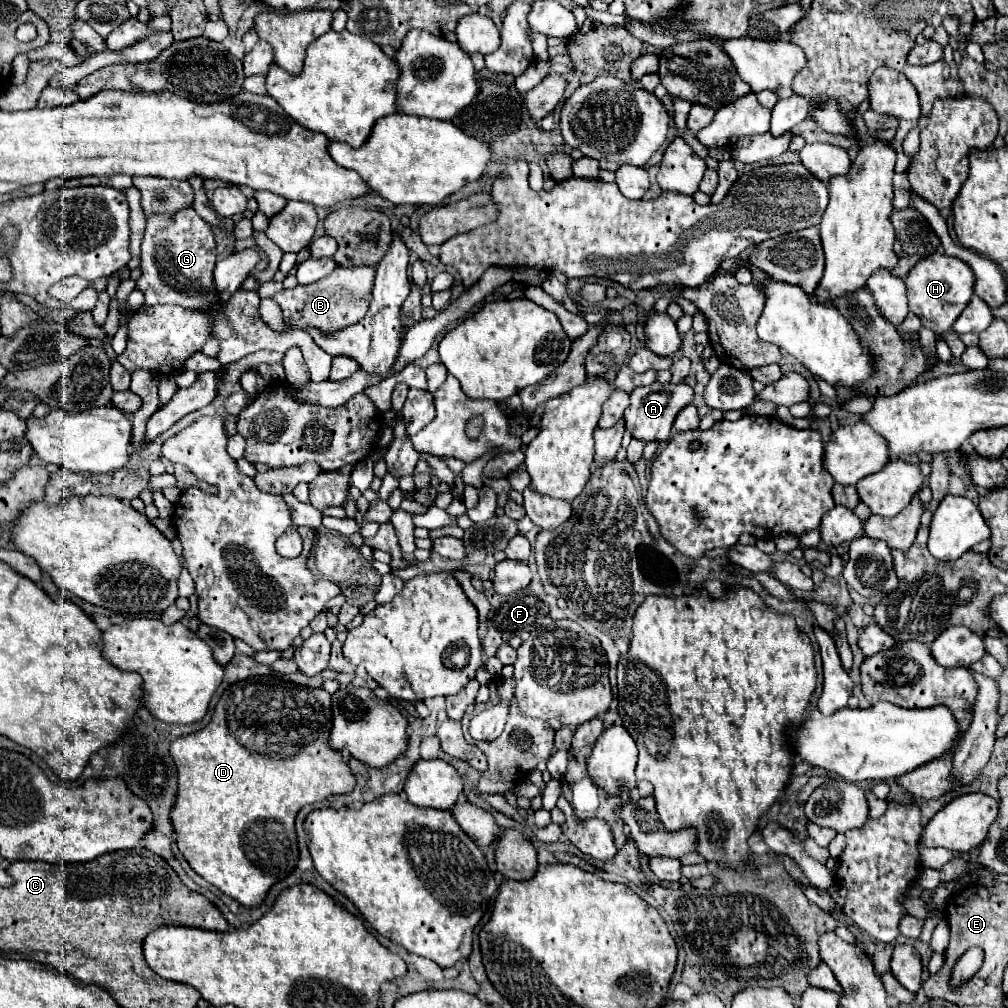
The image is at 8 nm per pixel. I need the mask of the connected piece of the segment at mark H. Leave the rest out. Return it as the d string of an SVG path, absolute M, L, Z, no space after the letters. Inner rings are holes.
M932 254L922 258L906 276L906 296L908 296L908 308L914 312L924 328L934 330L936 334L946 334L956 318L962 314L966 304L972 298L972 270L968 264L964 264L960 258L946 256L946 254Z

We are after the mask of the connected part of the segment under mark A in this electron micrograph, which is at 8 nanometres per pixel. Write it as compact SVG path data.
M652 382L650 386L642 386L642 388L634 388L630 394L630 406L624 410L624 424L626 430L632 434L632 438L648 444L648 442L668 442L670 440L670 430L674 424L676 414L688 404L692 402L694 390L688 384L660 384L660 382Z

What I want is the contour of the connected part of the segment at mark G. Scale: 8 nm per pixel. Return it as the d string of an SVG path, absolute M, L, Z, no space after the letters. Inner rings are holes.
M192 208L176 216L148 216L140 256L144 274L138 278L138 288L146 296L144 306L180 304L184 308L204 308L216 300L212 280L216 248L212 228Z

